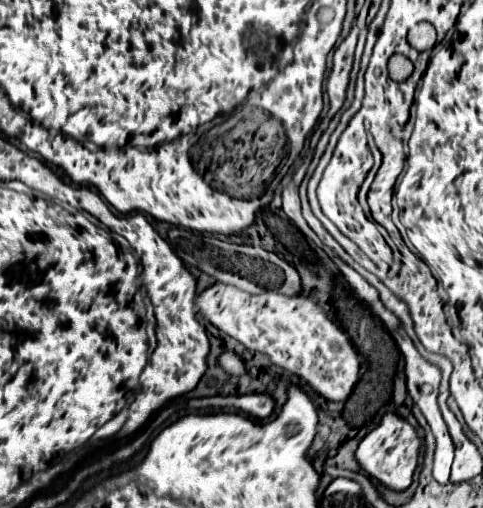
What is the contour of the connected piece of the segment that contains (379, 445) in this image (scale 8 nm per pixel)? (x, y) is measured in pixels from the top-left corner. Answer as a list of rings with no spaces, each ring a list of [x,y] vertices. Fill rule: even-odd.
[[[386,413],[380,425],[360,441],[356,449],[356,459],[368,475],[376,477],[394,491],[404,491],[406,487],[410,487],[412,475],[418,467],[418,451],[420,451],[420,439],[414,427],[408,421],[400,419],[398,415]]]

